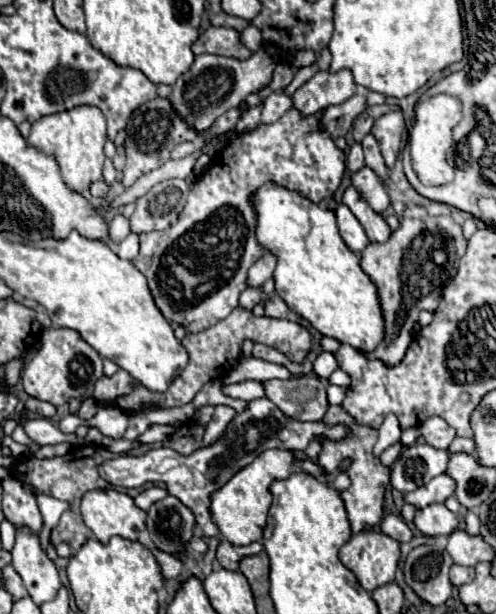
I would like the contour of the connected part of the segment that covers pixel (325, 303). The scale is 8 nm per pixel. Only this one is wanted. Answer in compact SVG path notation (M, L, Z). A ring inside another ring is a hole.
M274 182L262 184L262 188L250 196L250 202L256 212L256 240L266 252L276 256L276 270L272 274L276 294L294 314L308 320L322 336L336 338L338 342L350 344L362 352L372 352L384 338L384 318L378 292L372 280L360 268L360 256L354 254L340 238L334 212L310 202L300 192L282 188Z

